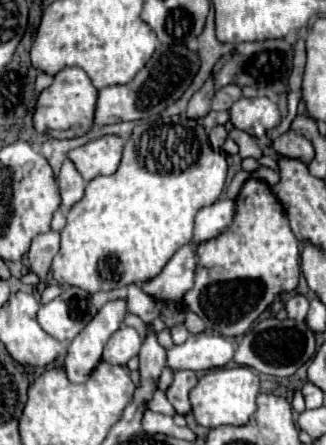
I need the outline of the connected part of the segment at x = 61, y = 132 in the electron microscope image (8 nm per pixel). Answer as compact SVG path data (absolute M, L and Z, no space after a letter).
M76 66L62 68L62 72L54 76L54 82L48 88L44 88L38 96L36 112L34 112L34 128L40 134L48 134L60 140L84 136L94 122L96 100L98 100L98 90L94 88L92 80L86 76L86 72L82 72Z

